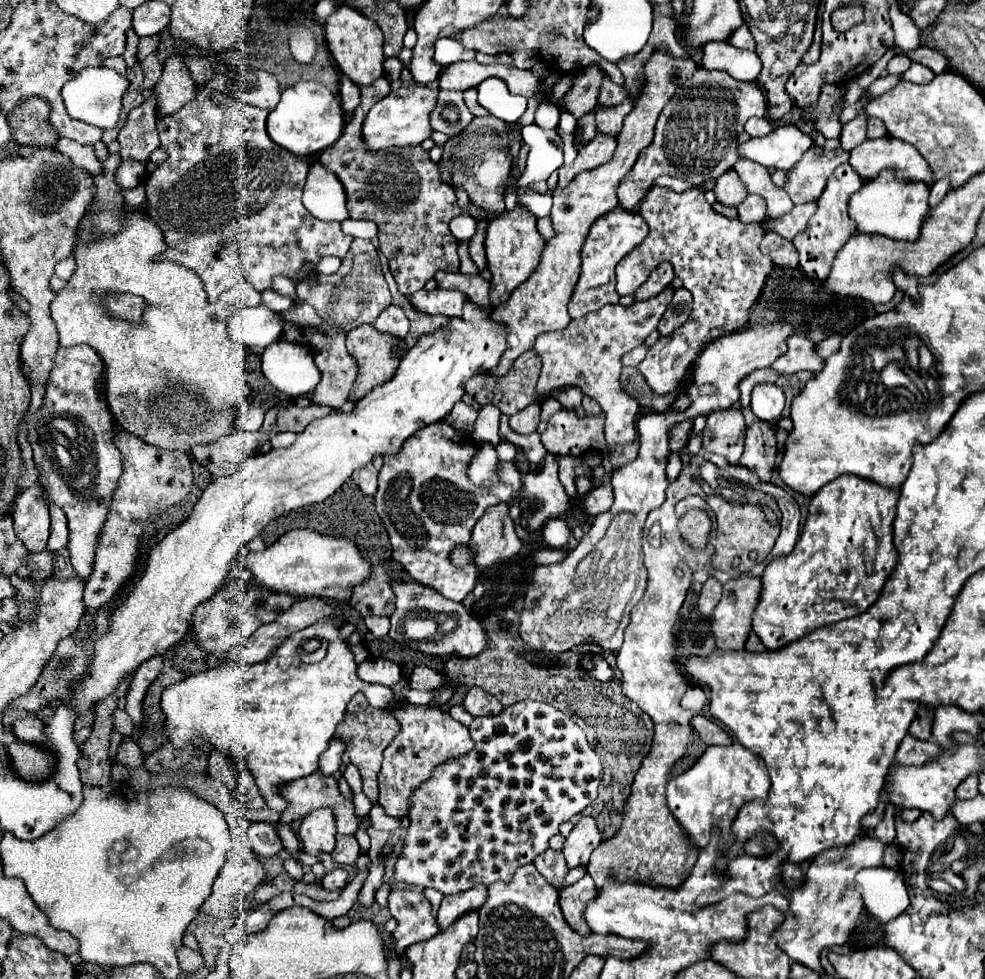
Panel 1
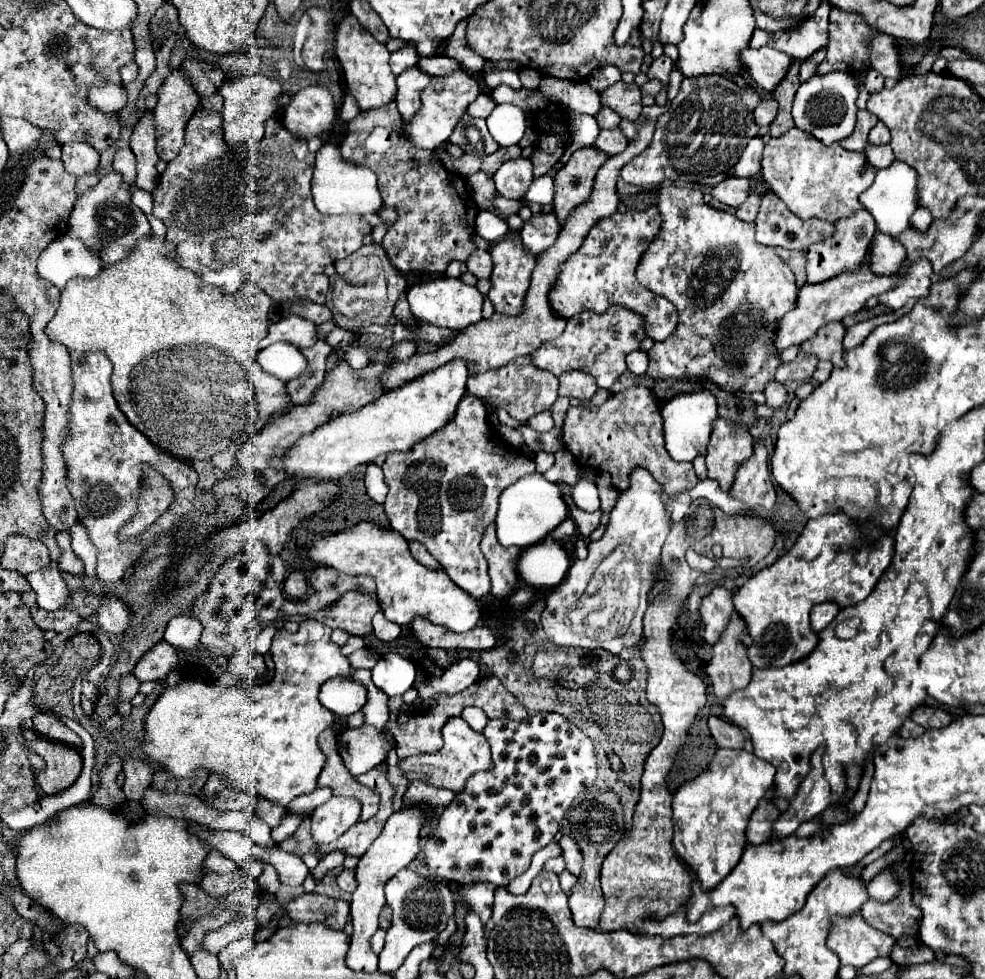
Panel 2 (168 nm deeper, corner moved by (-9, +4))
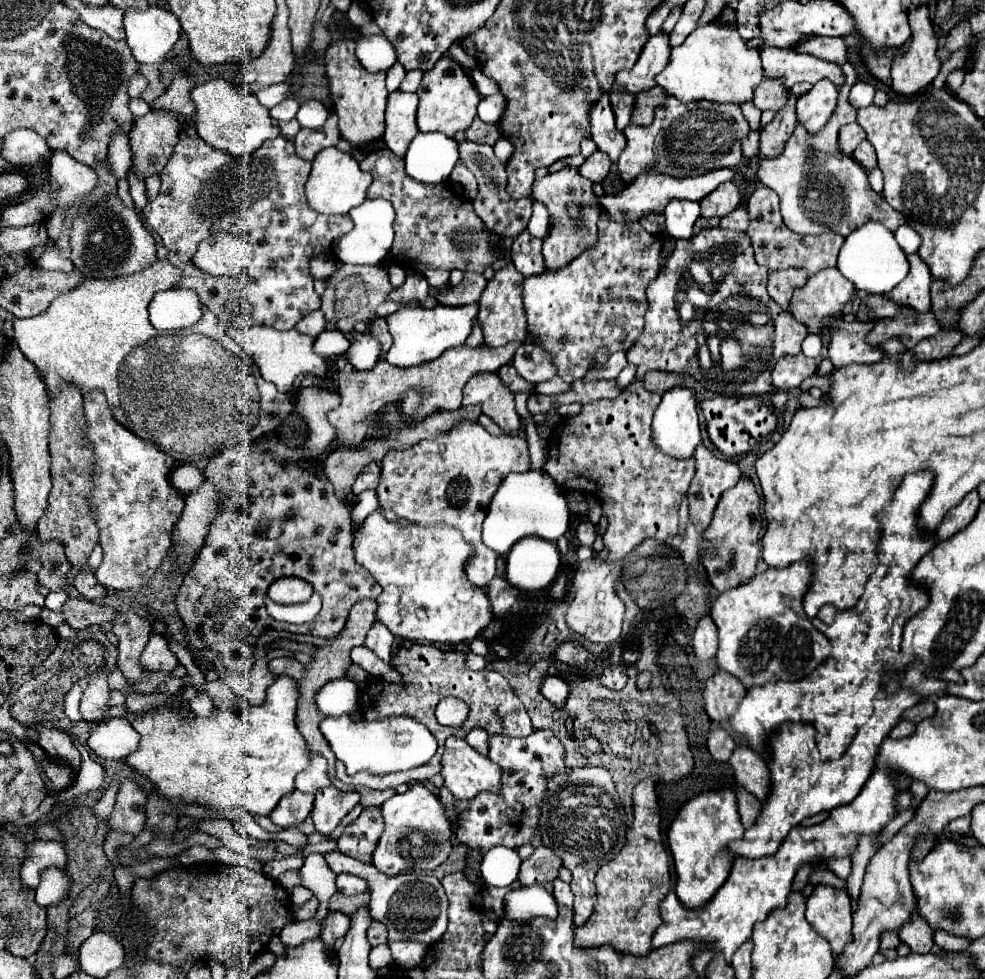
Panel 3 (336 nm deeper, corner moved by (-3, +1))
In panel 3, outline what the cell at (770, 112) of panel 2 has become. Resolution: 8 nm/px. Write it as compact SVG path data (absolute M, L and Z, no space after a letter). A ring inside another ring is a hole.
M764 77L754 89L754 105L760 111L766 111L766 109L780 111L786 105L788 97L790 97L790 91L786 89L784 79L768 79L768 77Z

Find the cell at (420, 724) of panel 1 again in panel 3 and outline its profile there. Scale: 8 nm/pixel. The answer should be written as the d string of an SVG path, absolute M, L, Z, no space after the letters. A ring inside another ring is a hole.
M448 737L446 739L440 773L444 777L444 785L452 791L452 795L458 801L470 801L482 791L498 793L500 787L502 787L502 769L494 761L490 761L488 757L478 755L478 751L470 749L468 743L464 739L458 739L458 737Z

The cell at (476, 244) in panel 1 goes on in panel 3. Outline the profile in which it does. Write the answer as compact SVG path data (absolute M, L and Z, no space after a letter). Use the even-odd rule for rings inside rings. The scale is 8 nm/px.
M464 273L460 285L448 289L446 293L438 293L436 299L440 305L470 305L476 303L486 287L486 279L480 273Z

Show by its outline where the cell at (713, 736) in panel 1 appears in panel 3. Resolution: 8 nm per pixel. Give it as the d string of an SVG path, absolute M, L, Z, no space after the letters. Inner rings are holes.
M724 729L710 731L710 735L708 735L708 751L710 751L714 761L718 761L718 763L728 761L732 751L734 751L734 747L736 747L736 743L730 737L728 731L724 731Z

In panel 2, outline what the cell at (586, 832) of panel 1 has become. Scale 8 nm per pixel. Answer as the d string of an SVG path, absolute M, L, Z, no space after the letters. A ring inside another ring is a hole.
M562 836L560 840L560 846L562 846L562 858L566 862L566 870L570 870L572 874L580 876L580 870L582 870L582 850L578 848L576 840L572 836Z

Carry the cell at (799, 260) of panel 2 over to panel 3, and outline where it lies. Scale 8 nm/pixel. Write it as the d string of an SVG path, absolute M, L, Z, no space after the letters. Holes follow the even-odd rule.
M784 269L770 273L768 293L784 309L790 311L790 299L796 287L802 287L808 279L808 273L802 269Z

